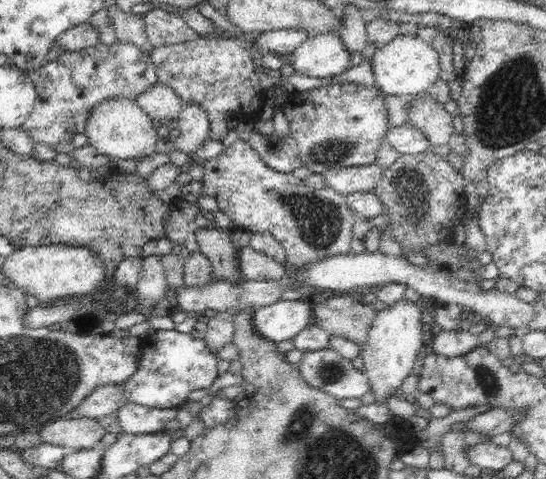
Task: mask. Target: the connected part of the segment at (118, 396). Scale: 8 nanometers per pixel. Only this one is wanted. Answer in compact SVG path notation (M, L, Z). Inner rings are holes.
M100 385L96 387L76 408L83 418L96 420L101 416L115 414L125 403L127 398L123 393L123 386Z

